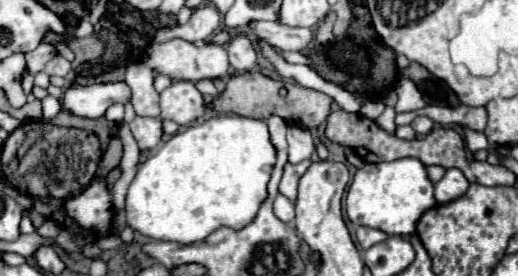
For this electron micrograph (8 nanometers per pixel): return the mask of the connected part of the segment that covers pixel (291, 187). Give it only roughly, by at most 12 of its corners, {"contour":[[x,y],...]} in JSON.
{"contour":[[286,164],[280,194],[296,202],[296,188],[308,164]]}

